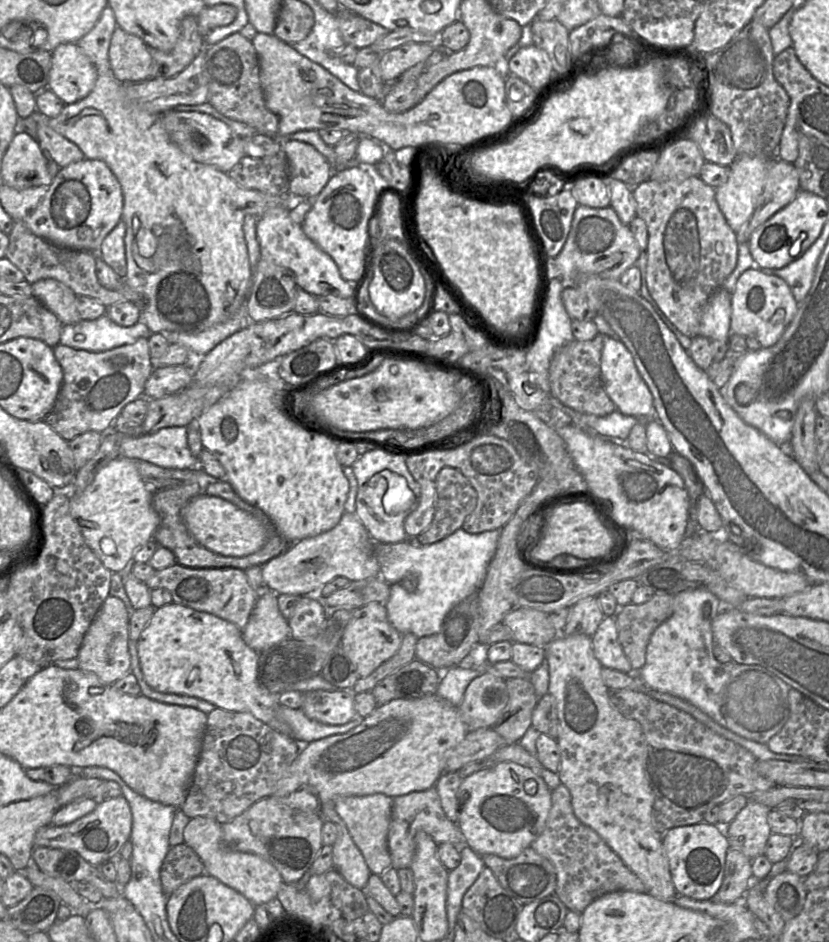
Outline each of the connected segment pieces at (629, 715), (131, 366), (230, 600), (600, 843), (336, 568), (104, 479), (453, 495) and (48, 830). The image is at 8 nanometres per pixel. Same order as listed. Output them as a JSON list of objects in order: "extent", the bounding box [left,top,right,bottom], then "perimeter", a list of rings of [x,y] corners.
[{"extent":[609,689,775,835],"perimeter":[[[609,689],[609,700],[625,718],[639,722],[645,735],[648,746],[645,771],[654,793],[652,824],[659,834],[664,835],[672,828],[699,824],[703,822],[707,810],[738,795],[750,796],[775,787],[773,782],[756,771],[757,759],[753,754],[717,734],[689,714],[636,690]]]},{"extent":[44,338,154,442],"perimeter":[[[139,338],[133,344],[103,352],[77,350],[59,343],[53,347],[53,353],[62,368],[63,381],[55,405],[44,421],[67,442],[88,431],[105,434],[112,430],[112,425],[122,409],[143,396],[145,383],[154,370],[146,338]]]},{"extent":[145,563,259,630],"perimeter":[[[178,563],[156,570],[155,573],[145,581],[147,587],[167,589],[174,603],[201,612],[207,612],[224,620],[234,623],[243,630],[248,623],[250,614],[259,597],[248,584],[244,570],[238,568],[189,568]]]},{"extent":[529,784,647,914],"perimeter":[[[563,784],[551,792],[551,808],[544,830],[529,848],[553,864],[557,876],[554,896],[568,911],[581,914],[595,899],[616,891],[647,893],[642,881],[601,837],[576,818],[570,792]]]},{"extent":[262,512,380,596],"perimeter":[[[344,512],[339,523],[329,531],[290,544],[280,555],[262,567],[262,577],[276,594],[304,596],[319,591],[336,577],[358,581],[380,575],[375,542],[355,513]]]},{"extent":[70,456,160,572],"perimeter":[[[119,456],[100,469],[82,493],[70,497],[70,513],[78,523],[86,544],[111,572],[126,572],[133,562],[136,550],[154,540],[160,519],[152,505],[153,492],[155,491],[147,487],[139,475],[135,460]]]},{"extent":[407,467,477,545],"perimeter":[[[444,467],[439,472],[436,479],[436,511],[431,524],[416,538],[409,538],[407,540],[414,540],[419,545],[430,545],[448,537],[462,527],[465,519],[473,512],[474,508],[476,507],[476,503],[477,493],[468,479],[459,470],[451,467]]]},{"extent":[35,796,132,866],"perimeter":[[[118,796],[101,801],[89,814],[62,826],[48,825],[35,835],[35,846],[76,851],[82,858],[95,866],[101,866],[117,854],[129,840],[132,830],[132,811],[126,798]]]}]

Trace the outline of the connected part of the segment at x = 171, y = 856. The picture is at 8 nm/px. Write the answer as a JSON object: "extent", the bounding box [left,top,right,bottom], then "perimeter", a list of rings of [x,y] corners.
{"extent":[160,843,205,898],"perimeter":[[[185,843],[169,849],[160,870],[163,893],[167,898],[181,885],[205,873],[198,855]]]}

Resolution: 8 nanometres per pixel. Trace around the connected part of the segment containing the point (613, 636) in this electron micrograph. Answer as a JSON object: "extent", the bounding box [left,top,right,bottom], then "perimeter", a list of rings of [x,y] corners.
{"extent":[592,617,634,674],"perimeter":[[[604,617],[592,636],[592,650],[602,667],[625,674],[634,673],[618,641],[617,624],[613,617]]]}

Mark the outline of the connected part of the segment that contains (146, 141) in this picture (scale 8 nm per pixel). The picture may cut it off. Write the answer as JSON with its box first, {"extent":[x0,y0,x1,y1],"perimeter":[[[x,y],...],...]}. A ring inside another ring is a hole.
{"extent":[48,6,295,334],"perimeter":[[[107,6],[94,27],[76,43],[96,68],[95,86],[85,98],[65,104],[58,116],[48,119],[48,125],[75,143],[85,158],[104,161],[121,185],[127,265],[122,280],[141,296],[141,321],[152,334],[199,333],[229,320],[247,302],[253,277],[243,232],[245,216],[259,218],[271,208],[291,207],[295,199],[244,189],[227,173],[196,162],[182,152],[170,140],[162,124],[161,114],[151,114],[139,108],[126,94],[129,83],[122,83],[115,78],[109,62],[109,47],[117,27],[114,12]]]}

